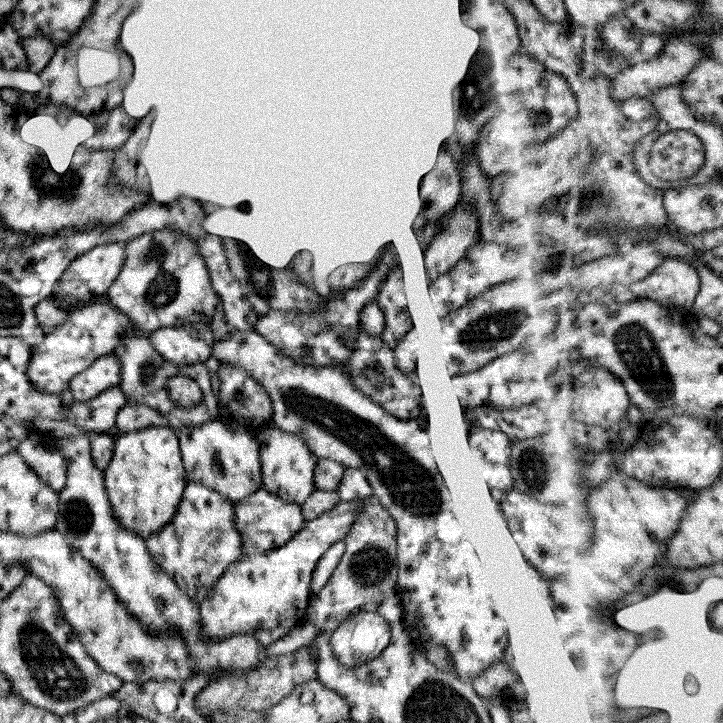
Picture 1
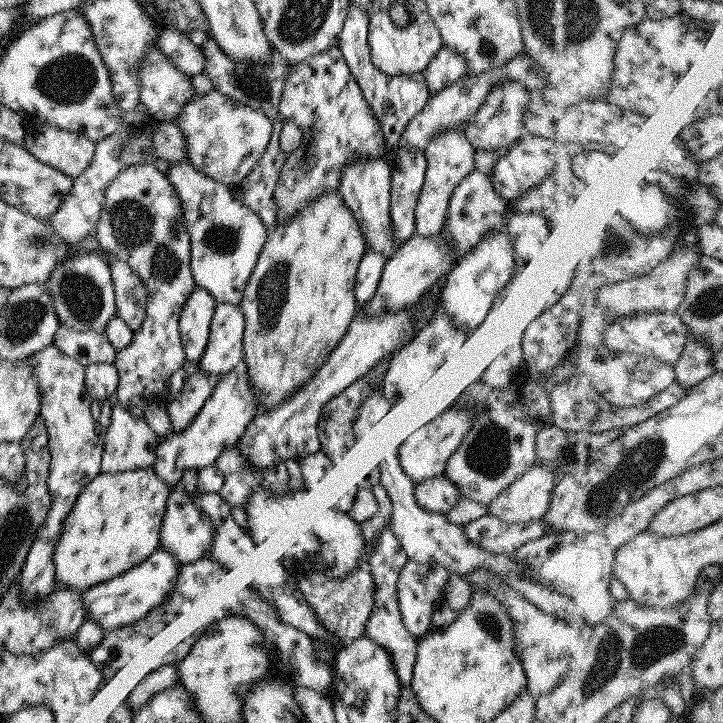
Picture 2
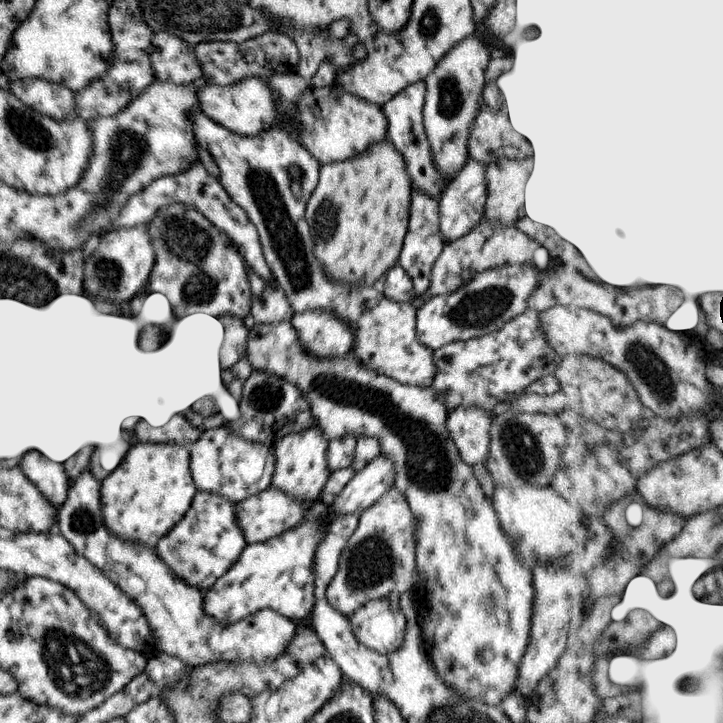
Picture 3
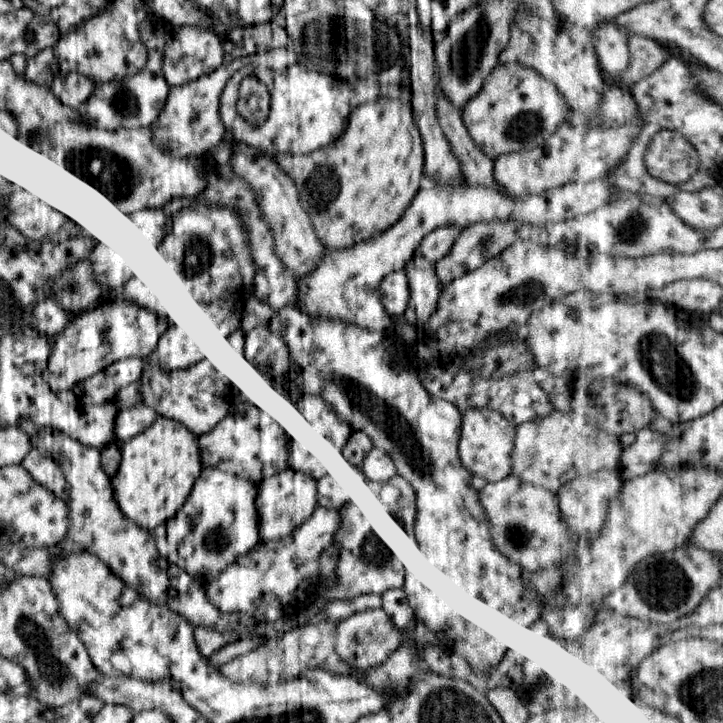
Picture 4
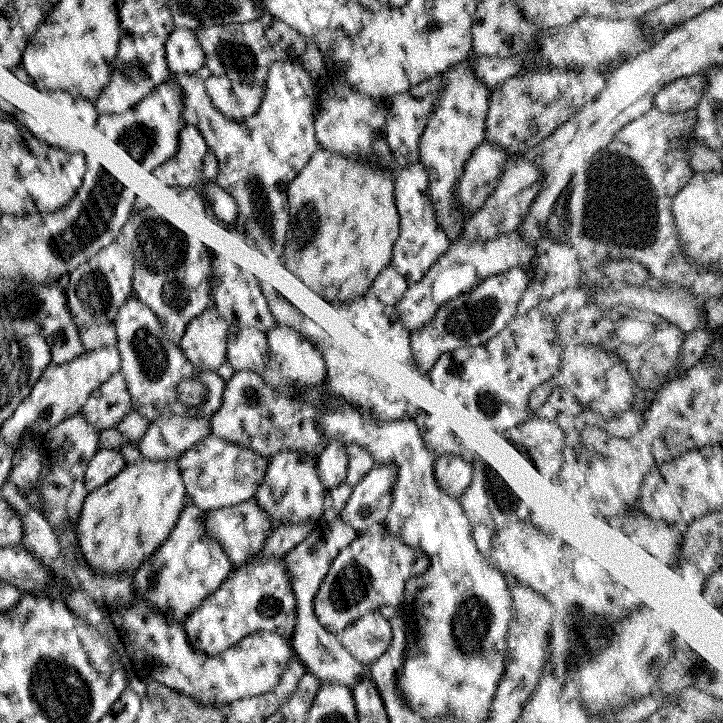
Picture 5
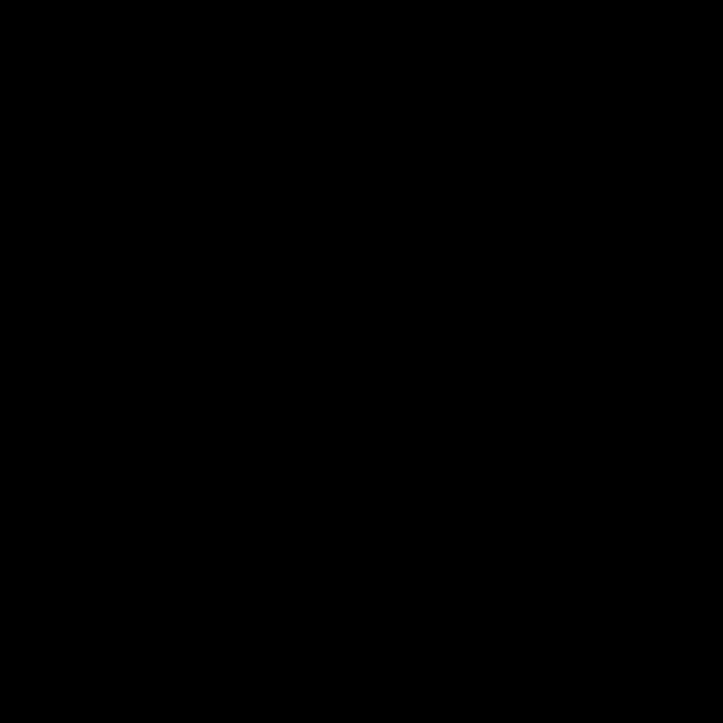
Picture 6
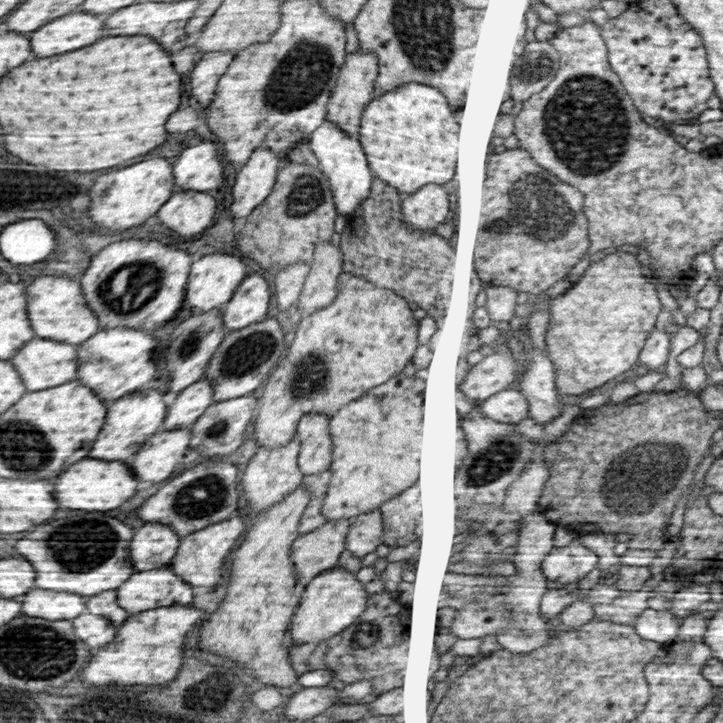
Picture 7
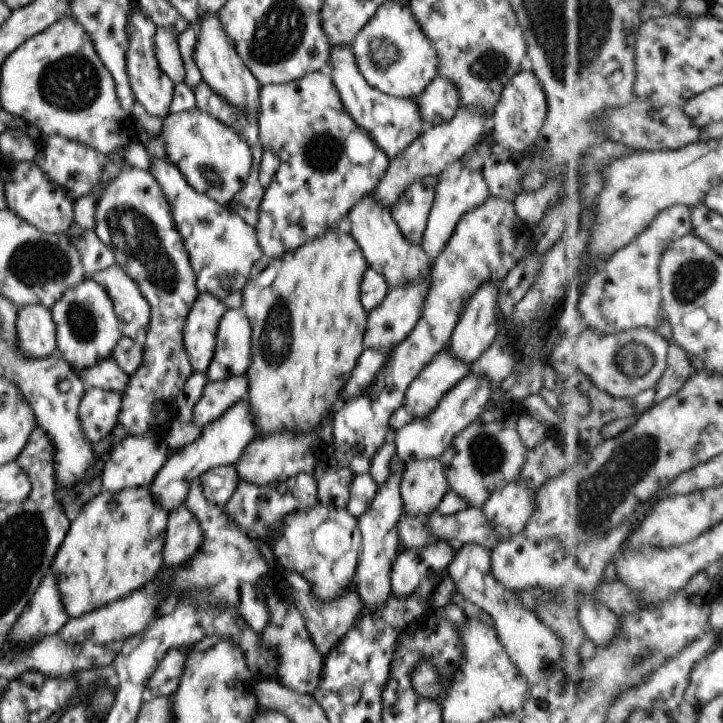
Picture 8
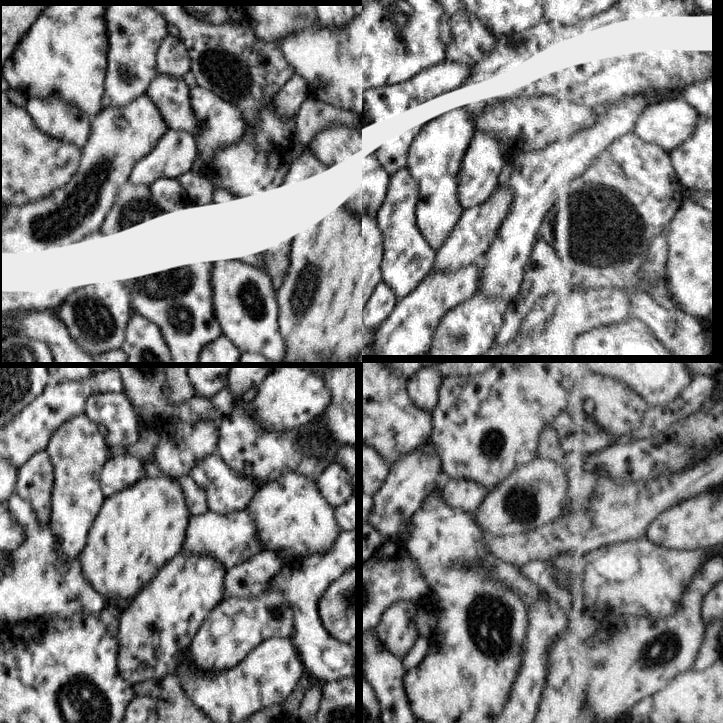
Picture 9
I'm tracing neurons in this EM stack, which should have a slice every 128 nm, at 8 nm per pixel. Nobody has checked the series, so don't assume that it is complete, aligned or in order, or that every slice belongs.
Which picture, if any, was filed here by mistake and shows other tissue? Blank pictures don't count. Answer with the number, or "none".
7

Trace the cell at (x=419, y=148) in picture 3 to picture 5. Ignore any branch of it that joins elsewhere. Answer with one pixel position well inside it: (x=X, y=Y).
(x=406, y=116)

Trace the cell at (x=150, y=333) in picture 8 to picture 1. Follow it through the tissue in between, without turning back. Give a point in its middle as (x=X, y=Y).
(x=165, y=284)

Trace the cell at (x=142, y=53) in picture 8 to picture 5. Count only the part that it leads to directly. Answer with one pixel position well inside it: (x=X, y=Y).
(x=258, y=160)

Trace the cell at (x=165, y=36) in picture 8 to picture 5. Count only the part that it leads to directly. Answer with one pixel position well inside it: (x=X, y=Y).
(x=184, y=56)

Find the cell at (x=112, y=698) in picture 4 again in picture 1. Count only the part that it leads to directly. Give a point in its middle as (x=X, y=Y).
(x=170, y=706)

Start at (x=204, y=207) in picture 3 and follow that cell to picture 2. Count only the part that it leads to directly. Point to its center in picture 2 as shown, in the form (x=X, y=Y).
(x=169, y=143)

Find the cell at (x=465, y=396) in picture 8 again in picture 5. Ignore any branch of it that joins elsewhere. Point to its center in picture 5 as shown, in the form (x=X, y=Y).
(x=368, y=504)

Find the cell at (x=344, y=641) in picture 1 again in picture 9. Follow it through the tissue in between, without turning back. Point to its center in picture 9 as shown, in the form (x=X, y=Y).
(x=397, y=631)

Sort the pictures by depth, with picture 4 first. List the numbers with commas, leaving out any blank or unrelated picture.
4, 1, 3, 5, 9, 2, 8

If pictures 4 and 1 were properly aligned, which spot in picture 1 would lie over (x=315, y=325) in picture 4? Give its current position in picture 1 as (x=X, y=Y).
(x=292, y=351)

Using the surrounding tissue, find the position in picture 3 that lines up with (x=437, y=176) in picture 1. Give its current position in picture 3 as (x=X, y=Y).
(x=433, y=164)

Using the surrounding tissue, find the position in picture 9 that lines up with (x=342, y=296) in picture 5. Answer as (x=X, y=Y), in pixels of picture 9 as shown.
(x=349, y=331)

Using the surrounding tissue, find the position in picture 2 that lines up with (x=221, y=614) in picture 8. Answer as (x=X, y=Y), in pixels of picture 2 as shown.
(x=230, y=614)

